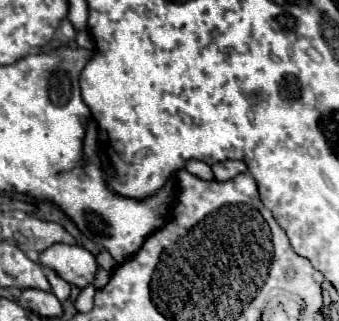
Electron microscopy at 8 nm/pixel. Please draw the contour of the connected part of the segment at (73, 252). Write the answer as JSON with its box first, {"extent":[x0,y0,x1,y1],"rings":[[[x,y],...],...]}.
{"extent":[41,244,99,288],"rings":[[[53,244],[41,252],[41,264],[53,268],[63,280],[75,284],[77,288],[93,284],[99,270],[97,260],[89,250],[69,244]]]}

